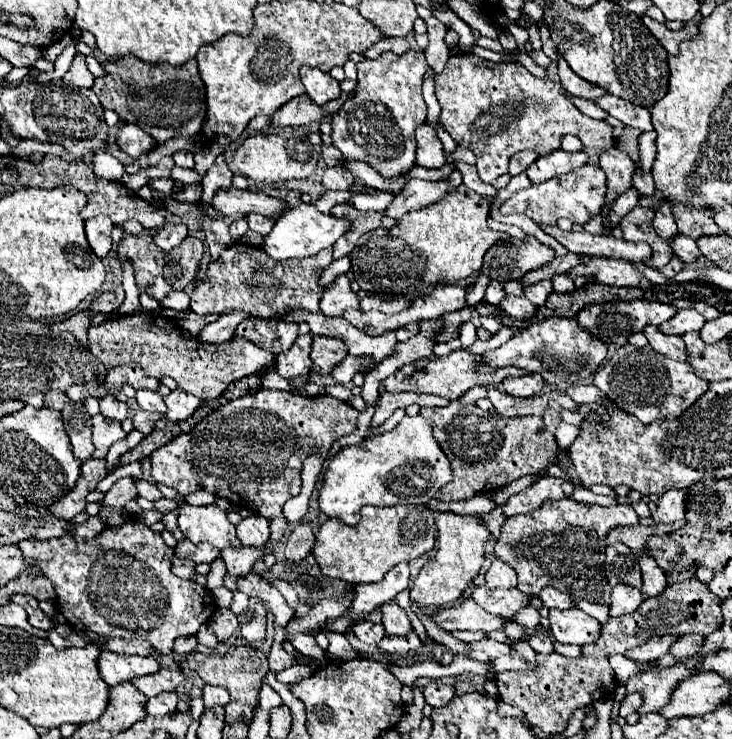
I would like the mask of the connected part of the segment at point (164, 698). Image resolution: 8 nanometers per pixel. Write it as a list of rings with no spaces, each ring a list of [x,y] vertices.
[[[162,692],[160,696],[148,698],[146,710],[148,710],[148,714],[166,716],[166,714],[176,712],[176,704],[178,704],[178,694],[176,692]]]

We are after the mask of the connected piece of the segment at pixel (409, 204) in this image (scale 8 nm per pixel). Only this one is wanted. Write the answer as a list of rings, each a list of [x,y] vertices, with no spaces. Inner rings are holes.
[[[454,170],[448,178],[438,180],[438,182],[430,182],[430,180],[410,180],[406,184],[406,188],[394,198],[394,202],[386,208],[386,216],[392,218],[402,218],[404,214],[408,214],[410,210],[420,210],[426,208],[438,200],[442,200],[442,196],[446,196],[446,192],[450,188],[456,188],[462,184],[462,174],[460,170]]]

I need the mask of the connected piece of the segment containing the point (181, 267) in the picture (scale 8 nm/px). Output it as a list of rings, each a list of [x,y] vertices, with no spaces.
[[[144,232],[140,236],[126,234],[122,242],[118,242],[118,250],[116,250],[116,260],[120,264],[126,262],[132,264],[138,290],[150,294],[156,300],[166,298],[174,290],[186,290],[188,286],[194,286],[198,280],[202,256],[204,256],[204,242],[200,238],[188,236],[180,246],[172,248],[170,252],[162,252],[162,248],[154,244],[154,236],[150,232]]]

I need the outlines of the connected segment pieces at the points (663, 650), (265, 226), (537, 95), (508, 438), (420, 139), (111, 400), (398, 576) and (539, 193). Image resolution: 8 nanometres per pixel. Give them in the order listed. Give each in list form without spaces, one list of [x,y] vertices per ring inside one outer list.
[[[654,636],[646,644],[626,652],[624,656],[632,658],[636,662],[646,662],[646,660],[662,658],[662,656],[666,656],[670,652],[670,644],[674,644],[674,640],[678,640],[678,636]]]
[[[250,214],[250,216],[244,216],[248,220],[248,228],[254,230],[254,232],[260,232],[260,234],[268,234],[270,228],[274,226],[276,220],[272,218],[266,218],[262,214]]]
[[[540,24],[540,33],[542,50],[551,59],[550,66],[546,68],[548,80],[532,76],[518,62],[498,62],[496,64],[496,62],[482,60],[482,58],[478,58],[474,54],[450,56],[450,60],[446,62],[446,68],[434,78],[436,98],[438,98],[440,106],[442,106],[440,120],[442,120],[444,128],[450,132],[450,136],[456,140],[456,144],[466,146],[466,148],[470,148],[476,154],[476,170],[478,170],[480,180],[486,182],[486,184],[492,184],[500,174],[508,172],[508,158],[514,152],[532,150],[532,152],[538,152],[538,154],[548,154],[548,152],[560,148],[560,136],[562,134],[578,136],[582,146],[586,146],[586,148],[606,150],[606,148],[614,146],[612,126],[608,122],[600,122],[600,120],[594,120],[590,116],[584,116],[572,104],[572,100],[566,96],[566,90],[560,86],[560,80],[558,80],[556,45],[551,39],[546,24]]]
[[[454,400],[444,408],[422,408],[422,416],[432,420],[434,438],[452,464],[454,480],[440,488],[436,500],[468,500],[484,490],[498,490],[526,474],[538,474],[558,460],[558,444],[546,430],[542,418],[502,418],[496,412],[484,412],[478,406],[462,406]]]
[[[422,124],[416,128],[416,164],[424,168],[440,168],[444,166],[442,142],[432,124]]]
[[[104,396],[104,398],[100,398],[100,414],[104,418],[122,422],[128,416],[128,406],[124,402],[116,400],[114,396]]]
[[[406,562],[394,566],[380,582],[374,584],[356,584],[362,588],[356,588],[356,598],[352,602],[352,612],[340,616],[332,624],[326,624],[324,628],[334,630],[334,632],[346,632],[348,624],[352,620],[362,620],[366,612],[372,612],[376,606],[390,602],[396,598],[398,592],[406,590],[410,582],[410,568]]]
[[[584,164],[582,168],[576,168],[572,172],[566,172],[562,176],[556,176],[540,184],[532,184],[530,188],[512,194],[500,206],[500,212],[502,214],[526,214],[538,226],[556,226],[560,218],[568,218],[574,224],[586,224],[600,212],[604,204],[606,204],[606,174],[602,172],[600,166]]]

